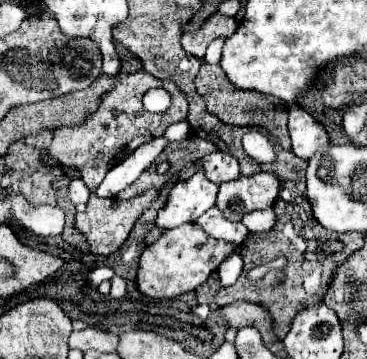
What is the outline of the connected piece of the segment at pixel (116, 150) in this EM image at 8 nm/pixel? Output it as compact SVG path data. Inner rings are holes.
M138 70L128 76L122 76L116 86L104 94L102 102L98 104L96 112L90 112L82 124L72 126L56 126L52 130L52 144L48 148L48 154L62 166L74 166L82 174L82 180L90 188L90 192L96 192L100 182L104 180L106 172L118 164L124 156L134 152L140 144L150 142L156 136L162 136L162 132L174 124L186 120L188 114L188 102L186 96L180 92L180 88L170 80L158 80L152 74ZM162 86L172 94L172 106L164 114L150 114L142 106L142 96L146 90Z

